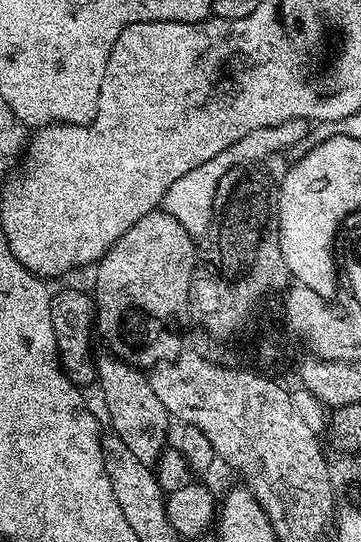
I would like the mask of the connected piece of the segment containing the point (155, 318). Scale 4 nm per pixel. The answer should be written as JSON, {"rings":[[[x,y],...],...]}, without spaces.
{"rings":[[[157,210],[146,214],[142,218],[138,218],[138,222],[134,222],[134,226],[130,226],[130,230],[126,230],[126,234],[122,234],[122,238],[118,238],[118,242],[114,242],[114,246],[110,246],[110,250],[100,259],[94,268],[94,271],[96,271],[94,328],[98,333],[99,339],[100,336],[104,339],[104,344],[108,347],[105,349],[107,349],[111,355],[141,370],[151,370],[161,364],[167,364],[169,360],[174,360],[180,355],[182,349],[185,347],[184,340],[180,337],[180,323],[182,323],[184,319],[187,321],[190,316],[188,295],[190,294],[190,286],[192,285],[192,271],[196,268],[197,255],[197,241],[182,227],[182,222],[178,222],[178,218],[174,218],[169,212],[163,210]]]}

